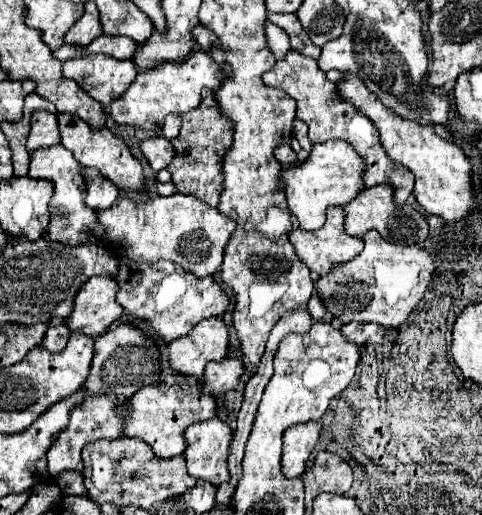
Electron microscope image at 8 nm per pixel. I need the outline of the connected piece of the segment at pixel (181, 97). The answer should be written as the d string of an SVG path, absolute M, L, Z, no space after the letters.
M196 51L184 59L184 63L164 63L162 67L138 73L126 95L110 103L110 117L120 125L142 127L144 131L160 133L164 117L170 113L186 113L198 107L200 89L216 89L224 79L226 65L218 65L208 53Z

